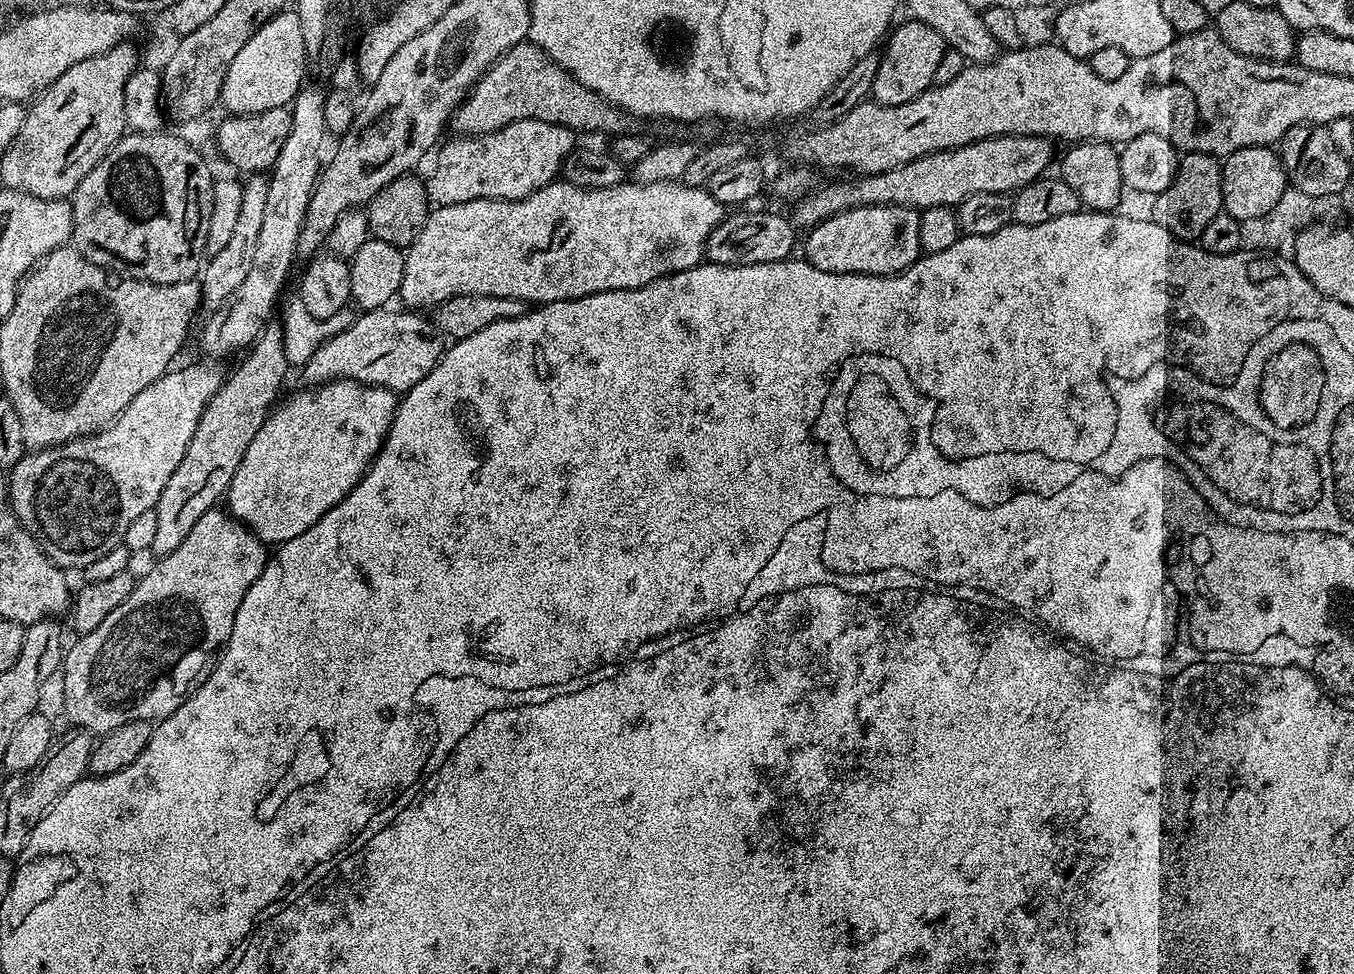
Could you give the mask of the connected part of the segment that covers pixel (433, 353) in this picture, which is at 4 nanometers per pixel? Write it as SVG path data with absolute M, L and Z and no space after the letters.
M385 306L382 308L374 308L371 310L364 310L359 313L353 319L352 325L349 326L346 330L341 332L334 333L333 336L326 341L322 346L318 346L318 350L314 350L314 354L306 363L302 366L302 372L309 385L319 386L321 384L327 384L330 380L357 380L363 384L373 384L376 388L391 388L393 392L397 394L403 394L408 391L408 389L414 387L418 382L422 382L422 378L426 378L426 374L430 374L430 370L434 370L434 366L440 360L441 356L444 355L446 351L446 340L443 335L438 331L435 323L431 319L423 320L423 315L417 314L412 310L400 310L404 312L391 312L391 307Z

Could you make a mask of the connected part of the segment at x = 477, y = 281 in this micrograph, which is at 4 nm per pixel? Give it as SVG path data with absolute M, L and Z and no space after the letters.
M667 180L666 182L654 182L653 184L638 184L635 182L625 182L618 186L610 186L609 188L579 188L573 184L567 182L553 182L542 186L534 194L530 194L524 200L471 200L470 202L462 202L461 204L445 204L443 206L436 206L429 211L426 218L426 226L422 226L422 234L418 234L418 238L414 241L410 247L404 252L404 273L402 274L402 286L398 293L398 300L401 300L401 305L407 306L412 310L424 310L420 308L428 308L428 310L435 309L437 304L446 302L450 298L454 298L458 294L470 294L471 296L477 296L478 294L490 294L491 296L497 296L498 298L518 298L519 300L527 300L533 305L539 306L541 304L553 304L555 300L577 300L578 298L586 298L590 294L598 294L599 292L605 292L606 290L626 290L627 288L641 288L646 286L650 282L654 282L658 278L663 276L670 276L674 272L681 272L687 268L695 268L697 264L701 263L705 259L706 253L704 250L704 244L708 241L708 236L714 230L714 226L718 226L721 220L726 215L725 205L712 197L711 192L707 187L692 188L688 184L683 182L673 182Z

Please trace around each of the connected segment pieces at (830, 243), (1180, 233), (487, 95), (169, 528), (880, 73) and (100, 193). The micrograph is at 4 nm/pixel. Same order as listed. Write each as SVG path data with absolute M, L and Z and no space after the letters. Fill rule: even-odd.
M871 204L826 218L803 237L803 259L823 272L859 276L894 276L922 255L918 238L920 212L901 204Z
M1190 152L1179 161L1176 176L1172 184L1166 186L1166 190L1155 193L1152 204L1151 219L1158 226L1175 236L1178 240L1185 242L1199 241L1202 230L1210 223L1224 206L1222 198L1222 174L1221 161L1210 152Z
M515 44L496 63L489 66L480 81L464 97L460 107L452 113L451 127L457 128L460 136L481 136L510 122L537 120L554 122L570 128L577 134L583 132L609 132L609 137L629 135L630 117L616 104L604 100L594 90L582 86L568 71L558 66L537 44Z
M275 322L265 324L256 341L250 345L248 354L233 372L227 373L206 410L202 410L194 438L190 438L190 446L186 446L186 454L182 454L178 470L170 474L170 482L166 482L158 498L154 509L158 514L158 526L151 546L157 557L162 558L170 554L170 550L178 550L194 522L221 503L234 478L234 470L238 470L238 462L242 462L242 454L246 454L246 446L250 446L254 434L262 430L264 420L277 403L276 395L290 371L283 327Z
M905 20L905 24L900 24L897 28L895 25L891 29L880 52L880 65L874 74L870 93L875 103L898 106L902 102L910 102L918 94L933 87L934 69L938 67L938 61L946 50L942 34L938 34L938 30L930 30L930 26L920 20Z
M168 130L159 132L132 132L121 136L112 149L105 154L82 178L82 182L70 197L72 205L72 239L76 251L80 252L90 262L94 262L100 268L115 274L117 277L129 280L145 280L151 284L171 284L184 286L197 279L202 265L206 260L208 247L206 246L206 234L210 230L210 210L212 209L212 185L214 175L208 169L206 161L200 157L200 152L192 144L187 144L180 136L171 136ZM116 168L146 168L144 174L154 174L150 170L162 170L162 192L152 196L148 190L154 186L142 186L142 188L128 188L124 190L120 186L120 192L116 190Z

